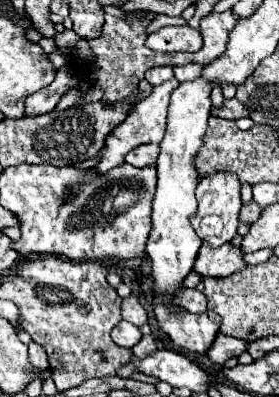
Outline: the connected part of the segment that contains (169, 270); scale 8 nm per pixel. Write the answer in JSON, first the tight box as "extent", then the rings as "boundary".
{"extent":[147,77,211,313],"boundary":[[[203,77],[195,81],[181,83],[171,97],[167,131],[161,141],[161,153],[157,157],[157,193],[153,199],[153,231],[147,241],[147,255],[153,263],[153,293],[155,297],[167,297],[169,313],[183,311],[175,303],[177,291],[183,289],[183,279],[191,273],[197,259],[201,239],[191,227],[189,219],[197,213],[195,187],[199,183],[199,169],[195,165],[199,149],[203,145],[203,135],[207,131],[207,119],[211,115],[211,87]]]}

